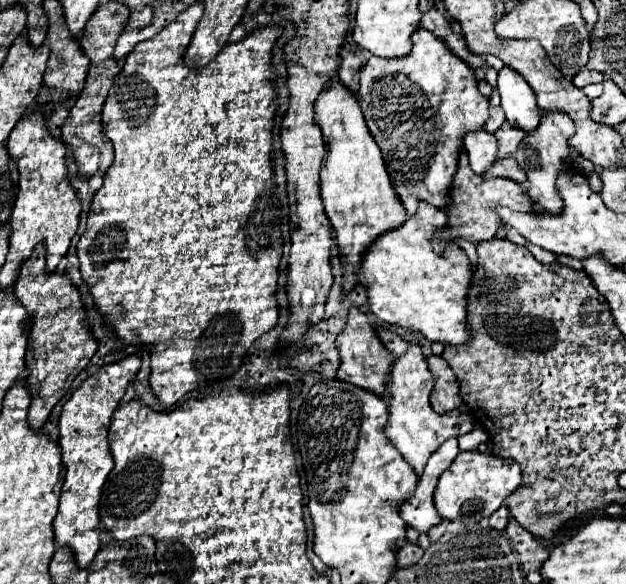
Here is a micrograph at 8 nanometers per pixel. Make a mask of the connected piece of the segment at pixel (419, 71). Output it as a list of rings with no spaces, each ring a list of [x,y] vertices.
[[[419,28],[411,36],[411,40],[413,40],[413,50],[407,58],[393,58],[393,60],[377,56],[369,58],[367,66],[361,68],[359,104],[367,128],[383,154],[389,178],[399,198],[405,200],[409,196],[415,200],[423,200],[427,204],[437,204],[437,208],[445,210],[451,204],[449,200],[451,178],[455,176],[457,170],[459,154],[463,150],[463,138],[469,132],[483,130],[489,118],[489,100],[479,92],[473,70],[461,58],[457,58],[449,48],[445,48],[445,42],[441,42],[425,28]]]

